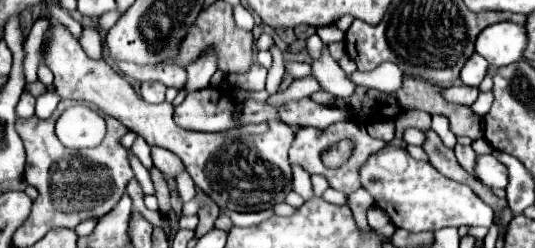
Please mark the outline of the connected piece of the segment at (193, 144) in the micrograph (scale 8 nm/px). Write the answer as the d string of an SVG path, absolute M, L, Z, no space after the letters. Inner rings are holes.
M52 24L46 30L46 40L42 44L42 54L44 54L44 64L52 70L54 74L54 86L58 90L58 94L62 98L70 98L70 100L86 100L86 102L94 102L104 114L110 114L112 118L120 120L126 128L130 128L132 132L144 136L144 140L150 146L160 146L166 150L172 150L186 166L188 174L192 176L194 184L206 192L220 208L228 208L228 210L236 210L236 212L260 212L260 210L268 210L274 204L280 204L286 194L292 190L292 170L288 164L288 148L294 140L294 132L290 126L286 126L284 122L272 120L268 122L268 130L264 132L252 132L250 126L242 126L242 128L232 128L226 132L218 132L218 134L206 134L206 132L188 132L180 126L174 124L172 120L172 112L174 106L168 102L162 104L148 104L142 98L138 98L138 94L134 92L134 88L124 80L124 76L120 76L108 62L96 62L92 58L86 56L86 52L82 50L82 46L78 44L78 40L70 34L70 30L62 24ZM250 158L256 158L254 162L260 166L272 166L280 172L250 172Z

